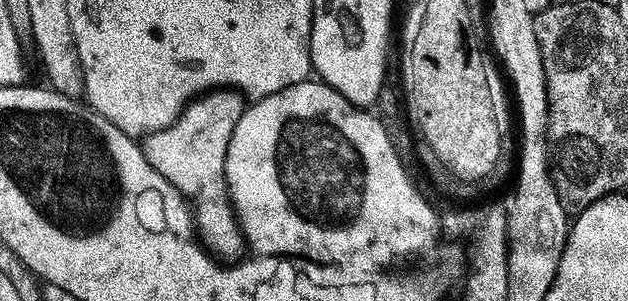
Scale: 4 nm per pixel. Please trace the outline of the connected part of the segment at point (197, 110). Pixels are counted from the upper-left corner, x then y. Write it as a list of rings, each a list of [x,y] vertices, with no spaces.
[[[234,88],[212,89],[196,96],[167,128],[148,132],[147,141],[142,142],[143,154],[151,166],[193,206],[195,231],[203,248],[223,263],[234,262],[245,253],[243,229],[231,206],[225,175],[229,139],[244,108],[245,98]]]

